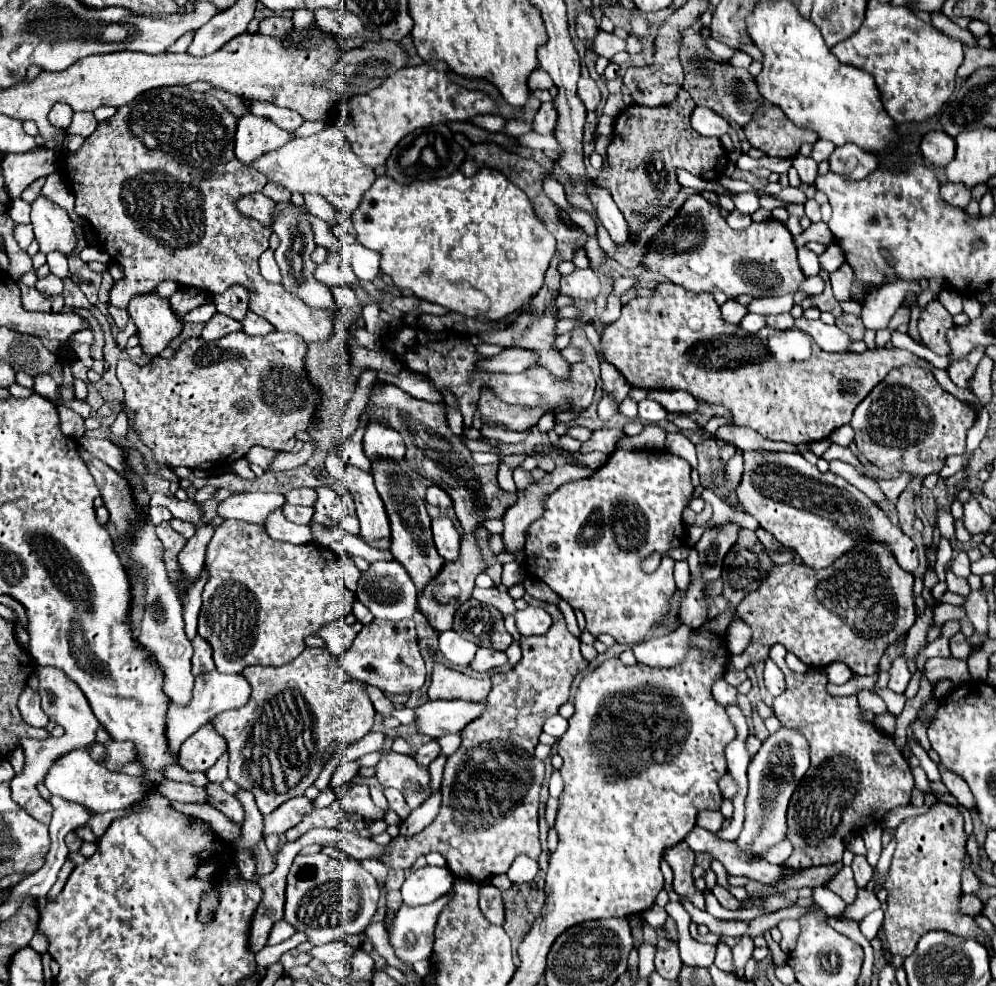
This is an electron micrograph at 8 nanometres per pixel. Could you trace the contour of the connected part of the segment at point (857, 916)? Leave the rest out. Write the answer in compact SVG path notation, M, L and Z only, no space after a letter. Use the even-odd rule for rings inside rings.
M859 890L857 898L851 905L847 905L843 917L859 922L865 915L881 907L875 890Z

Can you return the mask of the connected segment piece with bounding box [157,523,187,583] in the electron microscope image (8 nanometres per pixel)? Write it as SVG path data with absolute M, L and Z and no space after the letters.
M159 523L157 525L157 537L163 541L165 545L165 567L169 569L169 577L173 583L177 583L177 555L179 551L185 547L187 539L183 535L179 535L177 531L171 529L169 523Z

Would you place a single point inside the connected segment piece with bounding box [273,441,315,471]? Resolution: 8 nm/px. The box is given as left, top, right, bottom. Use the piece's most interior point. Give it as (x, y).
(283, 461)

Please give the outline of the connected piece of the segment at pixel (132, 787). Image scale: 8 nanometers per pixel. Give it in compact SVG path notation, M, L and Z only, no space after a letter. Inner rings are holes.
M75 749L73 753L61 757L45 777L45 787L51 791L51 795L59 795L89 809L91 815L101 815L119 807L129 807L133 805L133 801L139 801L141 793L145 793L145 781L141 781L141 777L113 773L101 763L93 761L85 749Z

